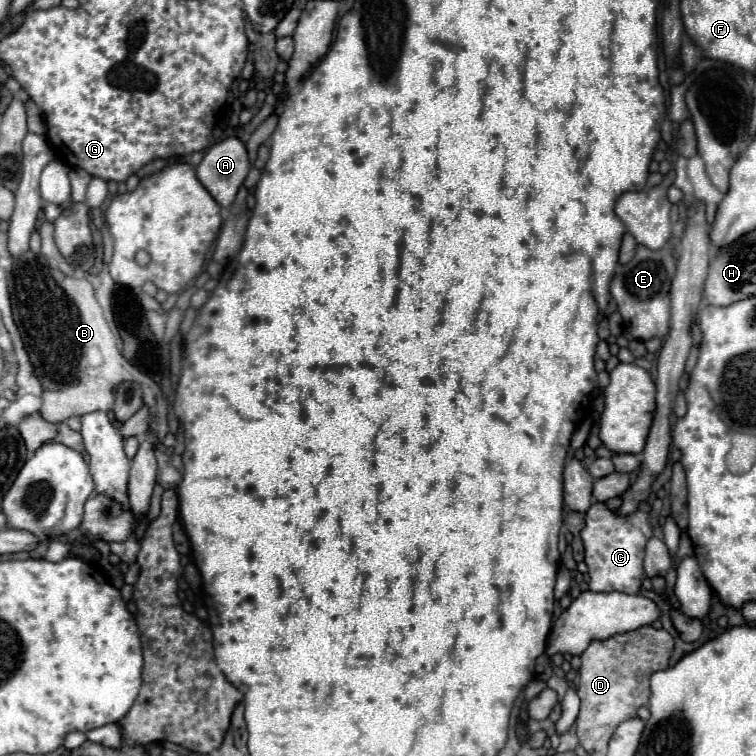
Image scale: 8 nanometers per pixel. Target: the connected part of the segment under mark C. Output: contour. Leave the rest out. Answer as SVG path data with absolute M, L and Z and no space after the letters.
M593 502L593 506L587 510L585 528L581 532L585 544L585 564L589 566L589 590L637 594L641 590L641 580L645 576L645 544L651 536L653 528L649 524L649 514L645 510L621 516L615 510L609 510L605 502Z

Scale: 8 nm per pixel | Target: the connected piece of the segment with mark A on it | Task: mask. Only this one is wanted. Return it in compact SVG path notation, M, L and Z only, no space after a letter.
M225 138L205 152L195 174L215 202L221 208L229 208L249 168L245 144L239 138Z

